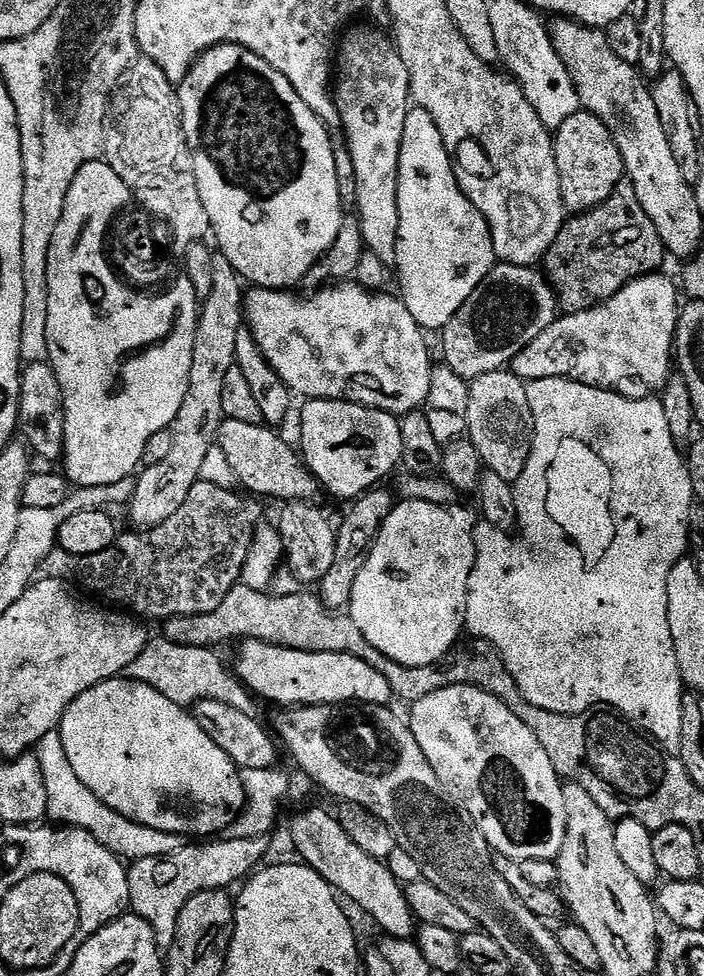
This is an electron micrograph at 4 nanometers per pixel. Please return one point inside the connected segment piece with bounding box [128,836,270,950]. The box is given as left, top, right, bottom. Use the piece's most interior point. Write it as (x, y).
(159, 887)

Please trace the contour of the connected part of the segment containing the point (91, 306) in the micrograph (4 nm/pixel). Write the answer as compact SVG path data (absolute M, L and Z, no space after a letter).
M103 159L90 162L74 174L62 218L54 226L48 259L48 297L50 315L46 317L47 363L58 374L64 399L64 454L63 475L76 488L110 486L122 479L135 477L142 464L142 450L154 434L167 432L172 427L182 398L190 386L190 362L194 358L194 338L198 319L198 301L189 281L180 284L182 290L155 302L145 296L127 293L100 260L100 232L108 215L114 210L128 208L130 193L126 182L114 174Z

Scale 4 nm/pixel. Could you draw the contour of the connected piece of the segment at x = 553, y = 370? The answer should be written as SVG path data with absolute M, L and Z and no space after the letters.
M649 274L632 280L614 298L596 304L585 312L561 315L549 328L542 330L526 350L519 352L510 365L510 371L519 380L541 380L542 378L566 378L589 384L595 388L606 388L621 394L629 391L628 384L637 384L644 394L659 394L664 391L668 377L674 372L674 345L676 343L676 304L678 288L664 274Z

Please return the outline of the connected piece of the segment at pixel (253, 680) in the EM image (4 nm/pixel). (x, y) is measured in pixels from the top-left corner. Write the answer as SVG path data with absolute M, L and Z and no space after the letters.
M245 640L239 645L240 648L236 652L236 668L234 666L234 675L244 684L251 692L252 696L259 698L261 701L269 700L272 704L280 704L276 706L307 706L309 704L343 704L351 705L355 702L357 705L379 704L388 706L393 703L394 697L390 690L390 682L386 682L386 678L382 678L382 674L378 674L378 670L374 670L374 666L366 666L366 662L362 662L362 658L354 658L348 652L303 652L302 650L290 650L282 646L274 646L266 642L258 642L257 640Z

